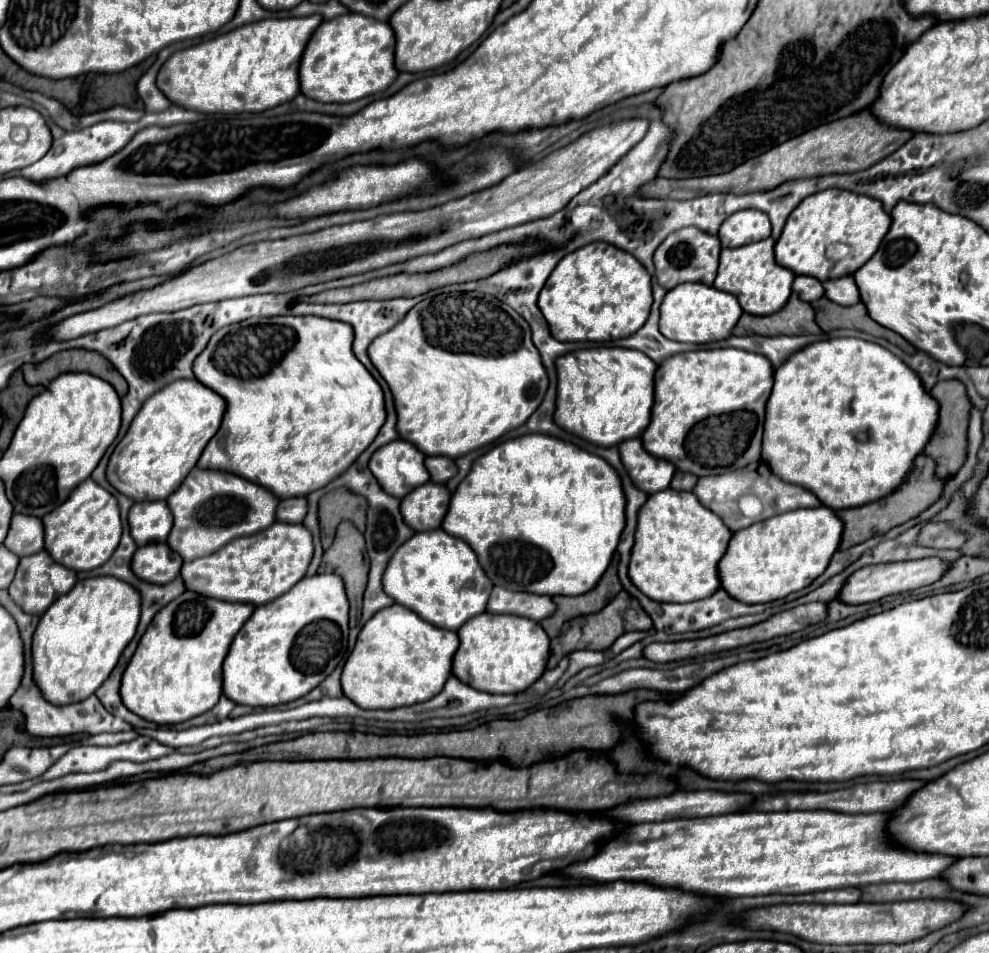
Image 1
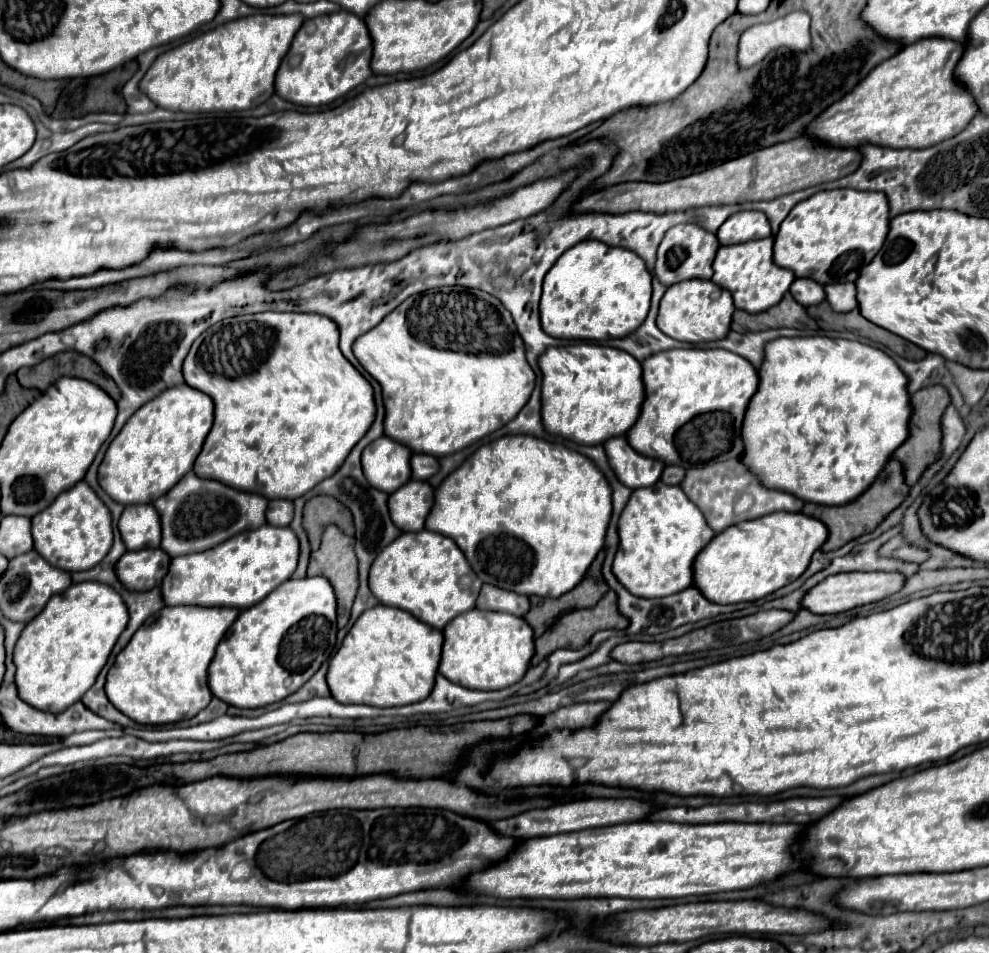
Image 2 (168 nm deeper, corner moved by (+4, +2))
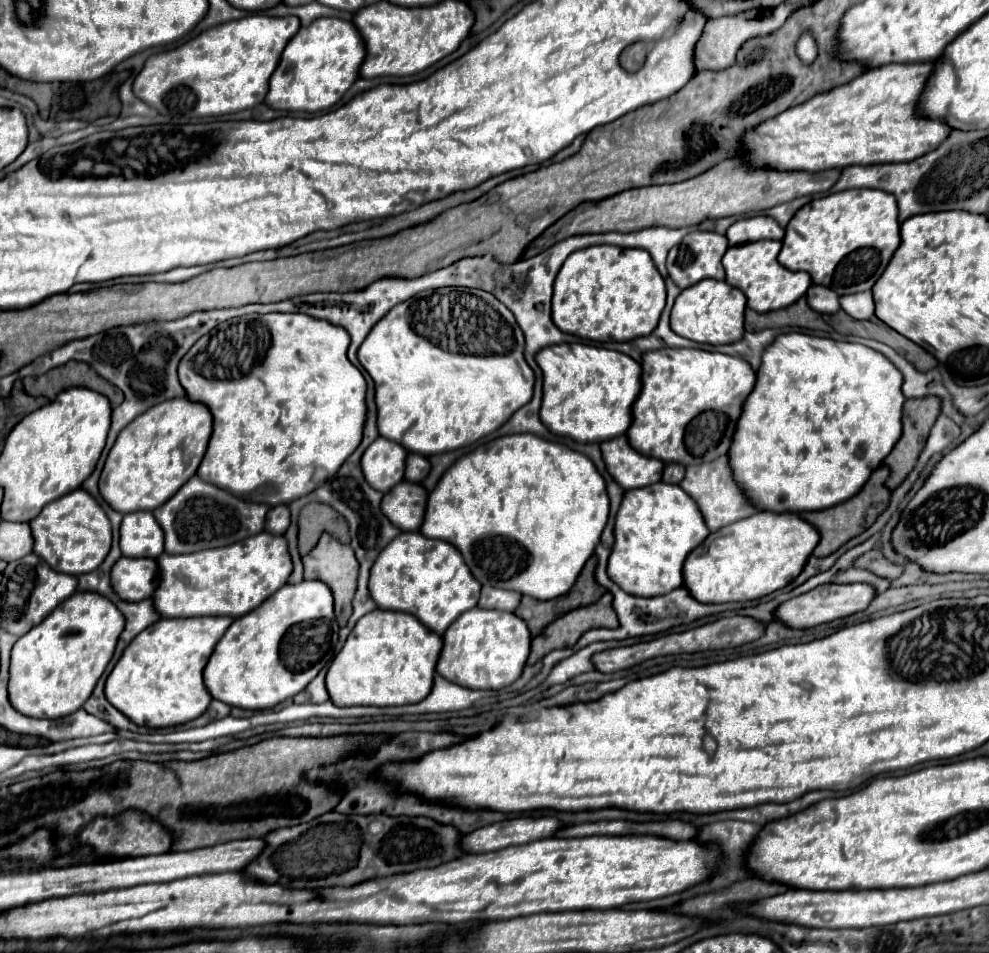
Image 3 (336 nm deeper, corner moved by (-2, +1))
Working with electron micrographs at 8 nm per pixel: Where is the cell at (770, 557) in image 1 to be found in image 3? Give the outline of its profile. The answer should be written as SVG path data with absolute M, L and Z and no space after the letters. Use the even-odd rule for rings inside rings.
M768 511L754 513L748 519L726 525L710 535L716 537L708 537L692 549L682 567L684 587L696 597L696 601L704 603L752 601L786 587L798 577L820 541L818 531L796 513L776 515Z

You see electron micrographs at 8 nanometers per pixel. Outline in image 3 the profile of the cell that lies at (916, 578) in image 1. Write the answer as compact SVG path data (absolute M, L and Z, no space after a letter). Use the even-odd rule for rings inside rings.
M864 583L820 585L820 587L800 595L800 597L784 601L774 611L774 619L784 623L790 629L810 629L810 627L816 627L816 625L822 625L822 623L828 623L828 621L834 621L834 619L840 619L840 617L848 617L856 611L866 609L868 603L872 601L872 597L874 597L874 589L870 585L864 585Z

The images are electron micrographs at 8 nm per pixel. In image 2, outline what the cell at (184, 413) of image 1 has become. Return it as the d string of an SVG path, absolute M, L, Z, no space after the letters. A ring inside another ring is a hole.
M186 384L162 392L150 404L144 404L126 428L110 442L98 468L100 486L120 504L146 504L164 496L192 468L202 444L212 428L212 398Z

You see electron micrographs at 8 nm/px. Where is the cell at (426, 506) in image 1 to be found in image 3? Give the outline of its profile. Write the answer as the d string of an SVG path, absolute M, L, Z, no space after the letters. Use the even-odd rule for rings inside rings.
M400 481L384 493L380 509L400 531L418 531L424 519L428 493L422 485Z

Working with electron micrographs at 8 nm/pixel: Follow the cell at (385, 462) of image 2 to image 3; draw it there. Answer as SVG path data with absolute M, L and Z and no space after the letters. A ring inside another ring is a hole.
M378 437L362 455L360 467L372 489L386 493L404 479L408 451L394 441Z

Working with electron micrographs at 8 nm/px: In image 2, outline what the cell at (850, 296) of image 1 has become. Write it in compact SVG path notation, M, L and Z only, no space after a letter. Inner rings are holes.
M826 284L826 300L836 312L848 312L858 306L856 302L856 286L850 284Z

